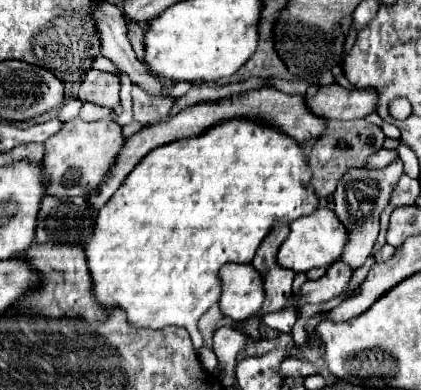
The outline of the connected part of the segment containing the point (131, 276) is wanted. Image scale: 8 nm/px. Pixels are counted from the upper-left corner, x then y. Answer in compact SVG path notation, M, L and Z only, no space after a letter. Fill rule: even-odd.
M235 118L235 120L225 120L223 124L215 124L215 128L201 132L199 136L175 140L173 144L163 144L163 146L151 150L133 168L133 172L125 178L125 182L119 186L119 190L111 196L111 200L99 210L93 238L89 240L89 244L85 248L87 264L91 270L93 284L95 284L95 296L105 308L113 308L113 306L123 308L127 312L127 320L135 326L145 326L145 328L157 330L157 328L165 328L167 324L175 324L175 326L187 328L193 338L193 346L199 352L203 342L201 342L201 334L197 330L197 320L203 312L207 312L213 304L219 302L221 286L223 286L223 280L219 276L221 266L227 262L237 262L237 264L253 262L261 240L265 240L265 236L271 232L271 228L275 224L291 224L295 218L309 216L315 210L319 210L319 196L315 196L315 190L311 188L311 168L307 164L303 146L299 142L291 140L291 136L287 136L285 132L277 130L271 124L265 124L261 120Z

